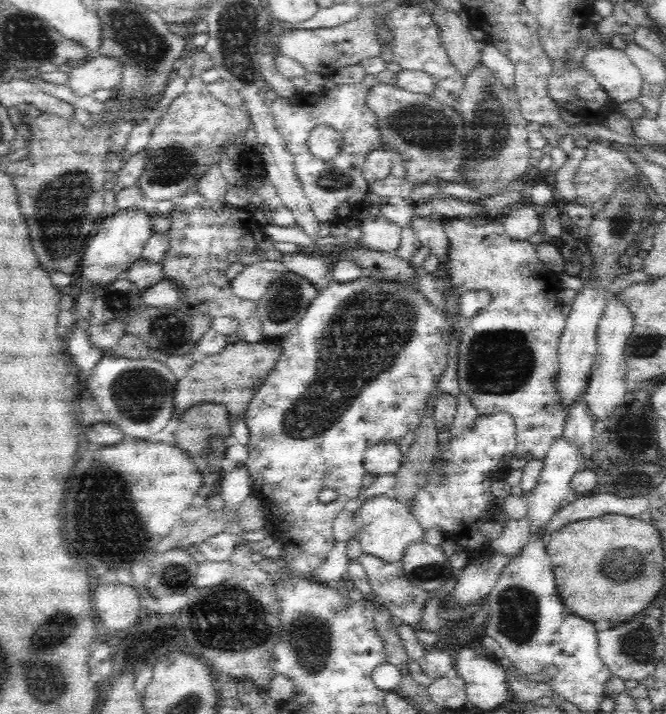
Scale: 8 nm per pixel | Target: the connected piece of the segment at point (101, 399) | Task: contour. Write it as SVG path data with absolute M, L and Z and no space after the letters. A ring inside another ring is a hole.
M103 356L86 379L86 391L106 414L106 421L115 423L126 439L148 440L158 434L174 414L174 388L178 379L158 359L128 359Z

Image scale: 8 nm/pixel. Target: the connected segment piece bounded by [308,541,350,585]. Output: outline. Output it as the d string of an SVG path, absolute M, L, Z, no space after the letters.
M335 541L335 545L318 570L308 578L317 584L337 584L347 572L350 572L350 558L345 542Z

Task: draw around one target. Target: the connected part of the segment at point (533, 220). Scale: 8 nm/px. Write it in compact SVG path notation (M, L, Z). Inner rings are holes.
M518 204L516 207L509 208L501 221L504 225L506 235L510 236L513 240L527 240L529 236L543 232L541 216L530 206Z

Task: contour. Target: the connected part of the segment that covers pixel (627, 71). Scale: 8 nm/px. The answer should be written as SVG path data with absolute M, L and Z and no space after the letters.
M590 48L578 55L579 64L594 75L614 106L628 101L636 101L642 92L640 71L626 56L625 51L612 48Z

